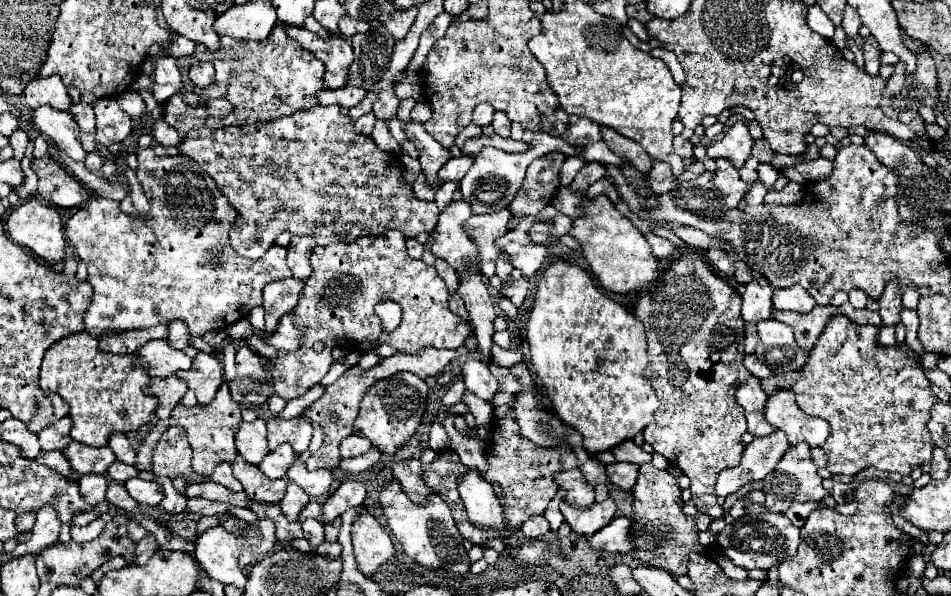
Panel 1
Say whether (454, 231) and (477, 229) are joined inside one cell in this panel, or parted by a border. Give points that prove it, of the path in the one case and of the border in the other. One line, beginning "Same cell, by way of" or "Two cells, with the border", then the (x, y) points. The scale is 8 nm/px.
Two cells, with the border (473, 215), (464, 224), (464, 228), (467, 230), (468, 236), (477, 244), (477, 251), (480, 255), (479, 271)

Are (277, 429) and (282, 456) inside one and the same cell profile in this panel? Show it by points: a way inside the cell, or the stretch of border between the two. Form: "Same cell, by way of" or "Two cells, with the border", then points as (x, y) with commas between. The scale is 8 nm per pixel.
Two cells, with the border (269, 451), (273, 451), (273, 449), (286, 443), (292, 446), (293, 451), (297, 455)

